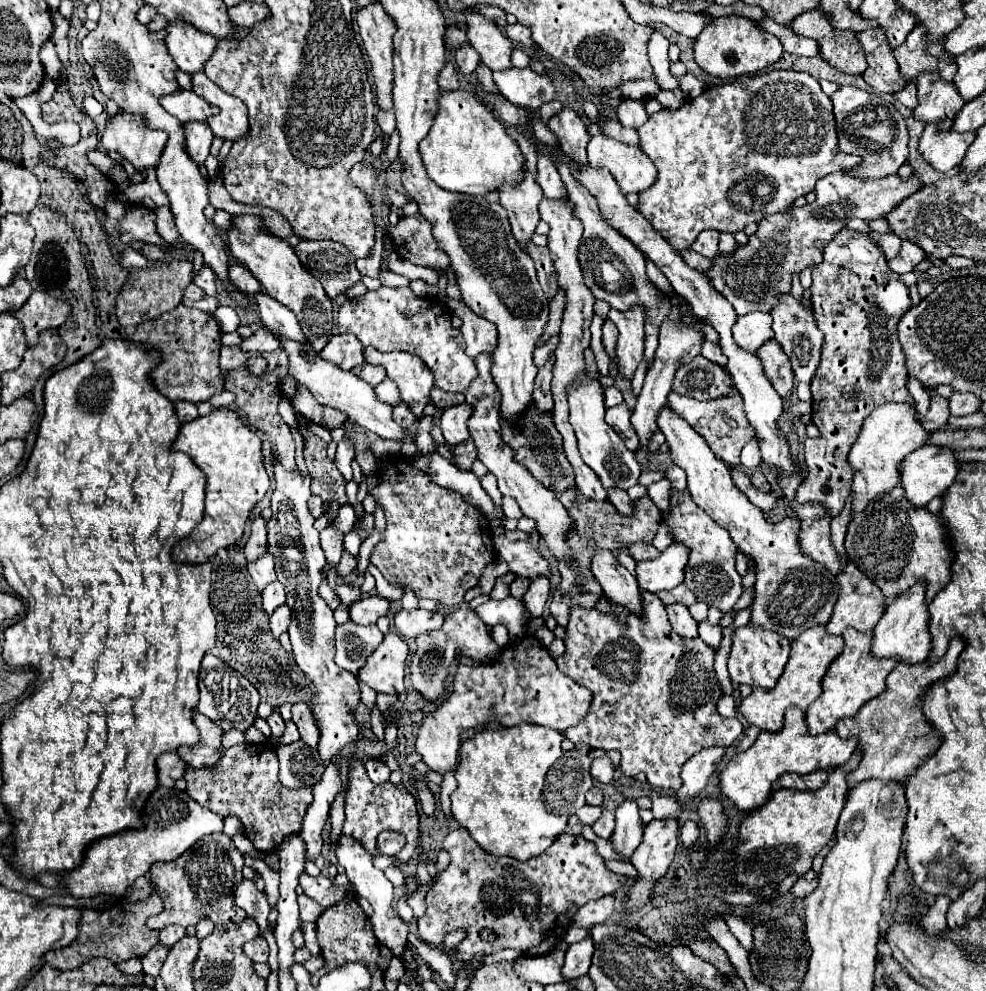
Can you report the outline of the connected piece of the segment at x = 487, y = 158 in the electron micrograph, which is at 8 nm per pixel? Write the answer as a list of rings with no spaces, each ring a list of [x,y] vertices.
[[[462,89],[440,95],[440,111],[430,133],[420,143],[420,155],[428,177],[438,187],[466,195],[500,191],[504,183],[520,183],[526,171],[526,159],[518,143],[506,133],[506,127],[488,107]]]

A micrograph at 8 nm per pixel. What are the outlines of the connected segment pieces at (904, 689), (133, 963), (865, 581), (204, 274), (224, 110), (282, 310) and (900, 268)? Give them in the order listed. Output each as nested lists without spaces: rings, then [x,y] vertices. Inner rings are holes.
[[[954,637],[944,657],[936,663],[930,661],[922,661],[914,665],[906,661],[898,663],[894,671],[886,677],[884,693],[864,703],[854,717],[844,717],[836,723],[836,731],[840,737],[856,735],[860,739],[858,751],[862,753],[862,761],[860,767],[856,767],[848,775],[850,787],[866,779],[890,779],[890,781],[906,783],[910,773],[914,773],[914,767],[918,767],[918,763],[922,763],[922,759],[926,759],[926,755],[930,755],[938,747],[942,735],[938,735],[938,731],[928,723],[918,703],[926,687],[930,687],[940,679],[946,679],[956,671],[956,661],[962,649],[964,649],[964,641]]]
[[[138,957],[128,959],[128,961],[122,961],[122,963],[118,963],[116,967],[118,967],[118,971],[124,973],[124,975],[138,975],[138,973],[142,971],[142,963],[140,963]]]
[[[848,561],[848,567],[844,567],[838,575],[836,575],[838,583],[840,583],[840,595],[832,613],[832,619],[826,625],[826,631],[830,631],[832,635],[842,635],[844,629],[854,627],[858,631],[872,631],[874,625],[878,623],[878,619],[884,615],[884,593],[880,591],[880,587],[868,579],[852,561]]]
[[[204,265],[202,271],[194,277],[194,283],[206,293],[206,297],[216,295],[216,279],[214,279],[214,273],[210,273],[206,265]]]
[[[198,71],[190,77],[192,77],[192,91],[196,95],[204,97],[206,101],[210,101],[212,105],[218,105],[218,109],[220,109],[216,115],[206,119],[210,129],[214,131],[214,135],[222,137],[222,139],[230,139],[230,141],[246,135],[246,131],[248,131],[246,105],[238,97],[222,91],[202,71]]]
[[[256,293],[256,303],[260,309],[262,323],[266,323],[266,327],[274,327],[274,331],[282,331],[282,335],[286,335],[290,339],[306,341],[300,331],[296,315],[288,307],[284,307],[276,299],[272,299],[268,293]]]
[[[904,241],[898,257],[894,257],[892,261],[888,261],[888,267],[890,267],[894,273],[902,275],[902,273],[914,271],[916,265],[918,265],[920,261],[924,261],[924,259],[926,259],[926,253],[924,253],[916,243]]]

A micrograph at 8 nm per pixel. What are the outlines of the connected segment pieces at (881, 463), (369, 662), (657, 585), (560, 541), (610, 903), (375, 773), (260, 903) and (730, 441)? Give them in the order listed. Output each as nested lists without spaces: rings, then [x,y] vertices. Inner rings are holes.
[[[886,403],[878,407],[862,425],[862,431],[858,435],[858,441],[854,443],[848,461],[852,465],[854,483],[852,483],[852,495],[854,495],[854,513],[864,511],[864,507],[878,495],[884,495],[886,491],[894,489],[900,483],[900,465],[912,451],[926,445],[930,437],[930,431],[922,427],[918,421],[916,407],[908,403]]]
[[[386,633],[378,649],[366,659],[366,665],[358,671],[358,679],[370,685],[376,693],[398,695],[404,691],[406,657],[408,643],[396,633]]]
[[[670,545],[656,559],[636,563],[636,581],[642,591],[658,593],[662,589],[682,583],[682,569],[686,567],[686,549]]]
[[[482,353],[476,359],[476,369],[478,369],[478,377],[470,383],[468,391],[466,391],[466,401],[474,407],[474,413],[470,417],[468,429],[470,429],[470,437],[474,439],[474,445],[478,449],[478,459],[486,465],[486,469],[498,479],[498,489],[502,495],[514,497],[516,503],[520,505],[522,513],[530,519],[536,521],[536,531],[542,535],[542,539],[546,541],[548,549],[552,551],[554,559],[558,563],[566,561],[572,563],[574,561],[574,553],[572,549],[566,545],[566,537],[574,531],[574,521],[570,519],[566,507],[554,497],[554,493],[550,493],[548,489],[544,489],[544,485],[540,481],[536,481],[530,471],[526,471],[520,463],[516,463],[512,459],[512,449],[502,441],[500,435],[500,413],[498,413],[498,387],[494,387],[494,379],[490,375],[490,355]]]
[[[604,895],[596,901],[590,901],[586,905],[582,905],[574,919],[572,919],[572,925],[574,927],[582,927],[582,929],[592,929],[594,925],[600,925],[604,923],[614,911],[614,895]]]
[[[368,757],[368,759],[364,759],[364,767],[366,767],[366,773],[368,773],[372,783],[384,783],[384,781],[388,781],[390,769],[388,769],[388,765],[382,759]]]
[[[242,879],[242,883],[234,889],[234,901],[238,907],[242,907],[258,925],[260,931],[264,931],[264,939],[268,941],[270,949],[276,947],[276,939],[272,935],[272,931],[266,927],[268,925],[268,913],[270,913],[270,905],[264,897],[264,893],[254,885],[254,881],[250,879]]]
[[[736,387],[730,391],[730,395],[722,397],[722,399],[712,399],[712,401],[696,401],[696,399],[690,399],[690,397],[680,397],[678,393],[670,393],[668,395],[668,405],[680,413],[708,443],[708,447],[712,449],[712,453],[724,461],[726,465],[732,465],[732,467],[740,467],[740,449],[756,437],[754,433],[754,427],[750,427],[746,415],[744,415],[744,403],[742,403],[742,395],[736,391]],[[720,409],[724,409],[728,413],[728,417],[736,419],[738,427],[730,427],[726,423],[726,417],[720,413]]]

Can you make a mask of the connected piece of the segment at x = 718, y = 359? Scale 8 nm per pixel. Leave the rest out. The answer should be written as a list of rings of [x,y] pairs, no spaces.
[[[704,341],[704,345],[702,345],[702,355],[704,355],[708,361],[712,361],[712,363],[716,363],[716,365],[720,365],[720,367],[726,367],[726,363],[728,363],[726,355],[722,353],[722,349],[720,349],[718,345],[710,343],[710,341]]]

